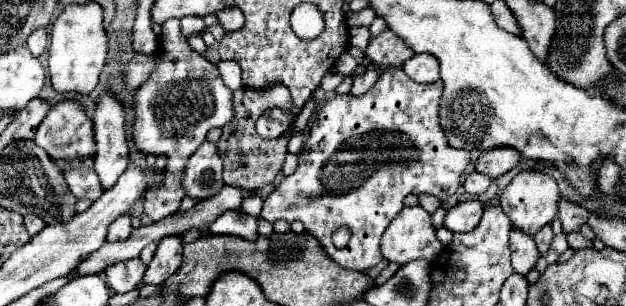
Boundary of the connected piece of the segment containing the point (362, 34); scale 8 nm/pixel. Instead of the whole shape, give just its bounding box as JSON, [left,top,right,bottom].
[350,27,370,49]

